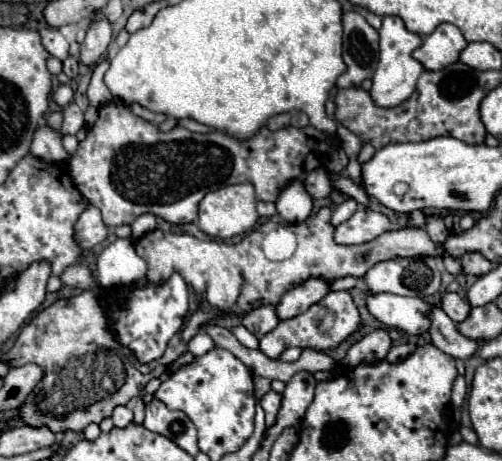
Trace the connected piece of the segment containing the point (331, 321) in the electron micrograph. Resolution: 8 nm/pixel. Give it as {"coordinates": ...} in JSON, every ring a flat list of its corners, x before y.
{"coordinates":[[331,291,327,293,317,305,309,307,305,313,285,319,273,329,273,333,267,333,263,339,259,339,259,351,267,355,269,359,279,359,281,353,289,347,301,347,301,349,317,349,317,351,327,351,337,347,345,337,349,337,357,327,361,319,357,313,357,307,347,291]]}

